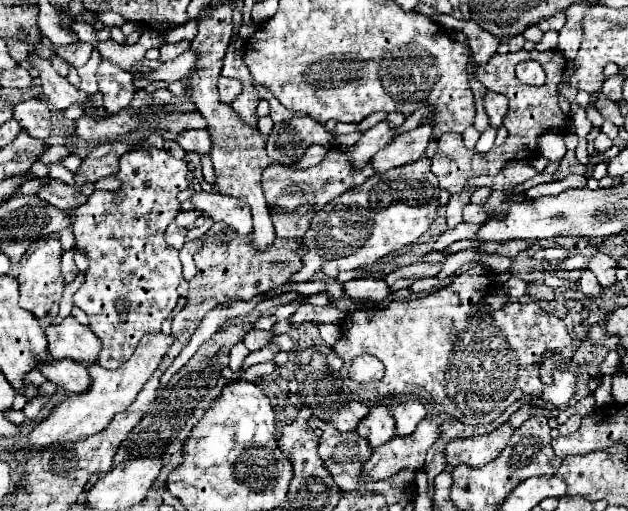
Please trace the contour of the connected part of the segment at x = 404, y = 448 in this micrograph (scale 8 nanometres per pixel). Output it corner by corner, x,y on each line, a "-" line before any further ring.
420,423
416,431
410,435
392,437
390,441
374,449
372,457
362,467
362,475
368,475
374,481
378,481
394,475
402,467
416,471
422,469
424,455
428,447
438,439
438,435
440,435
438,423

